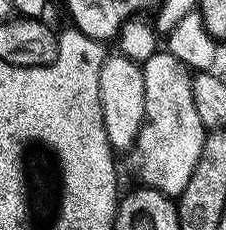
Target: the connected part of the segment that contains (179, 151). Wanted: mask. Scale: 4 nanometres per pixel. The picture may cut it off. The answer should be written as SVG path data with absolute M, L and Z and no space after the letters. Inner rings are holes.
M166 49L156 50L155 54L142 60L143 80L145 81L145 113L146 122L135 139L135 145L129 152L131 167L135 170L138 182L144 187L160 191L162 195L179 196L189 185L189 177L193 177L193 169L197 165L197 157L201 157L205 128L201 117L197 117L197 105L193 105L192 72L177 57L173 57Z

